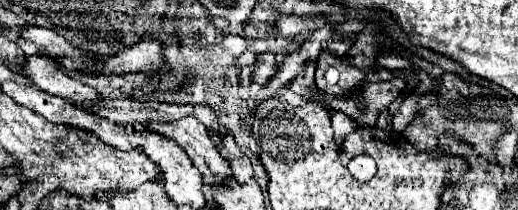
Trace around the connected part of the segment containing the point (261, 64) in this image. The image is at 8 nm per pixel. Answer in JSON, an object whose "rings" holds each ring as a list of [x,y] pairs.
{"rings":[[[258,54],[256,60],[256,70],[254,70],[254,82],[260,86],[266,86],[270,78],[274,78],[278,72],[278,62],[274,60],[272,54]]]}

